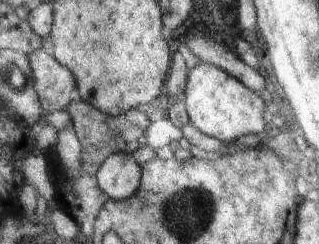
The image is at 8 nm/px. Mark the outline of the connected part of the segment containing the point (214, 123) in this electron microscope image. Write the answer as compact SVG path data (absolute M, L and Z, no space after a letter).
M197 63L189 71L189 77L187 77L184 91L185 93L182 98L186 103L190 122L205 135L222 141L228 148L236 148L235 144L242 135L251 135L251 133L255 135L255 133L261 133L265 129L265 121L263 121L263 115L265 115L263 99L256 92L251 91L251 88L248 88L246 84L235 79L234 76L229 75L225 70L209 64Z

